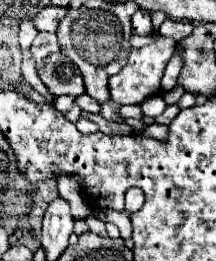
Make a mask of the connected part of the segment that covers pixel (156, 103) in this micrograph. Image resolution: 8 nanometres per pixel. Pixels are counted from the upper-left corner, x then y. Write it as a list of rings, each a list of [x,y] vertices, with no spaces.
[[[159,95],[149,97],[141,104],[141,110],[143,110],[143,114],[145,114],[145,116],[151,116],[151,118],[155,118],[155,116],[162,114],[166,107],[167,104]]]

